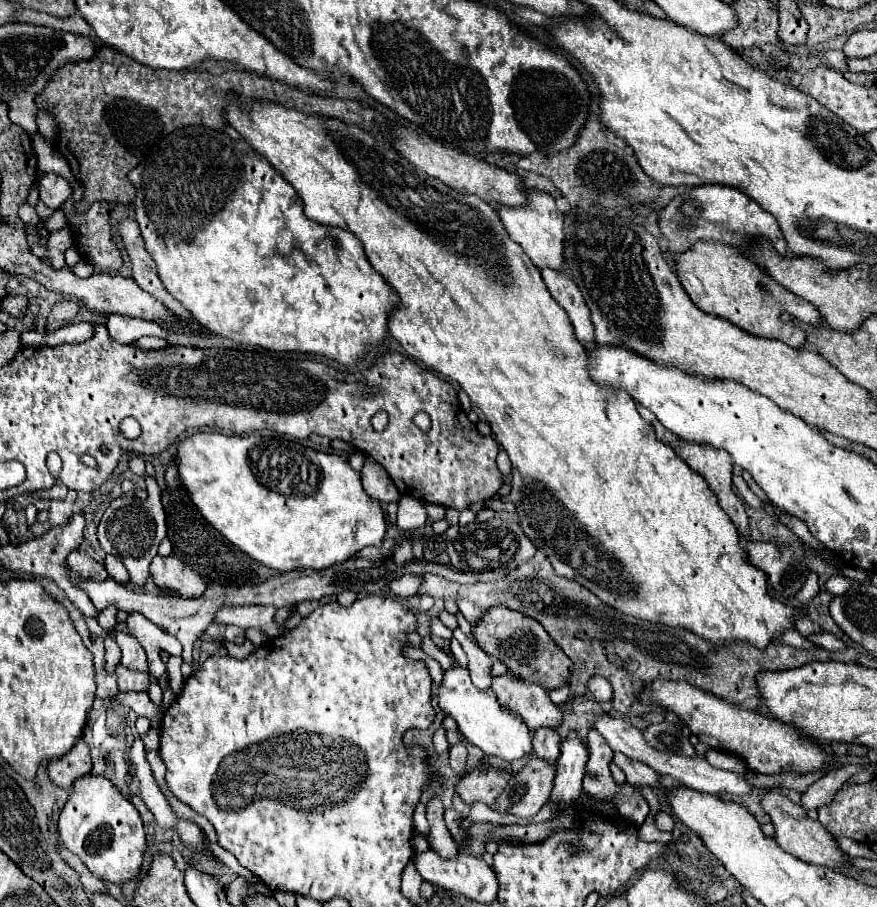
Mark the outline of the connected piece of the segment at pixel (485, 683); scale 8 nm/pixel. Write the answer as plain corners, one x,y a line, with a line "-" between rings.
460,628
454,630
454,638
460,642
462,650
468,656
468,672
470,672
474,686
482,688
482,690
490,688
490,684
492,684
492,674
490,674
492,658
488,658
486,652
482,652
474,642
470,642

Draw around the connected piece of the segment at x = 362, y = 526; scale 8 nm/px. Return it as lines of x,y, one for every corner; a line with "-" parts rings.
198,432
190,438
186,438
180,446
178,446
178,454
176,454
176,464
178,464
178,472
180,472
180,480
186,486
188,494
192,496
192,502
196,504
196,508
202,512
202,516
222,534
226,536
234,546
238,546
242,552
246,552
250,558
254,558
256,562
274,568
278,572
292,572
298,568
312,568
312,570
324,570
332,564
344,562
348,560
352,554
360,552
366,546
380,546
386,534
386,520
384,520
384,510
380,506
378,500
370,498
360,482
360,472
354,470
350,466
348,460
344,460
338,454
326,454
326,452
316,452
312,448
306,448
298,442
286,440
286,438
266,438
266,436
258,436
258,434
250,434
250,436
224,436
218,432

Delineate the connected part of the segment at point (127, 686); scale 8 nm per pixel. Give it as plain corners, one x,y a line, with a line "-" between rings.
122,662
116,666
116,676
118,676
118,688
120,692
146,692
150,688
150,678
146,672
130,670
122,666

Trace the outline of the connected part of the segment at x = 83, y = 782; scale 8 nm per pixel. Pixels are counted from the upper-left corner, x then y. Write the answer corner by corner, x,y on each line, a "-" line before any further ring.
96,774
76,778
60,812
58,832
64,846
80,856
88,870
98,878
122,884
138,874
146,850
142,818
132,802
128,802
108,778

